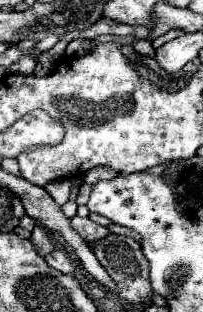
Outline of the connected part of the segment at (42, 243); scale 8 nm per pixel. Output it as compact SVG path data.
M36 226L36 228L32 230L30 242L34 244L34 248L36 248L36 252L38 252L40 256L46 256L48 252L54 250L54 244L52 244L48 232L46 232L44 228L40 228L40 226Z

